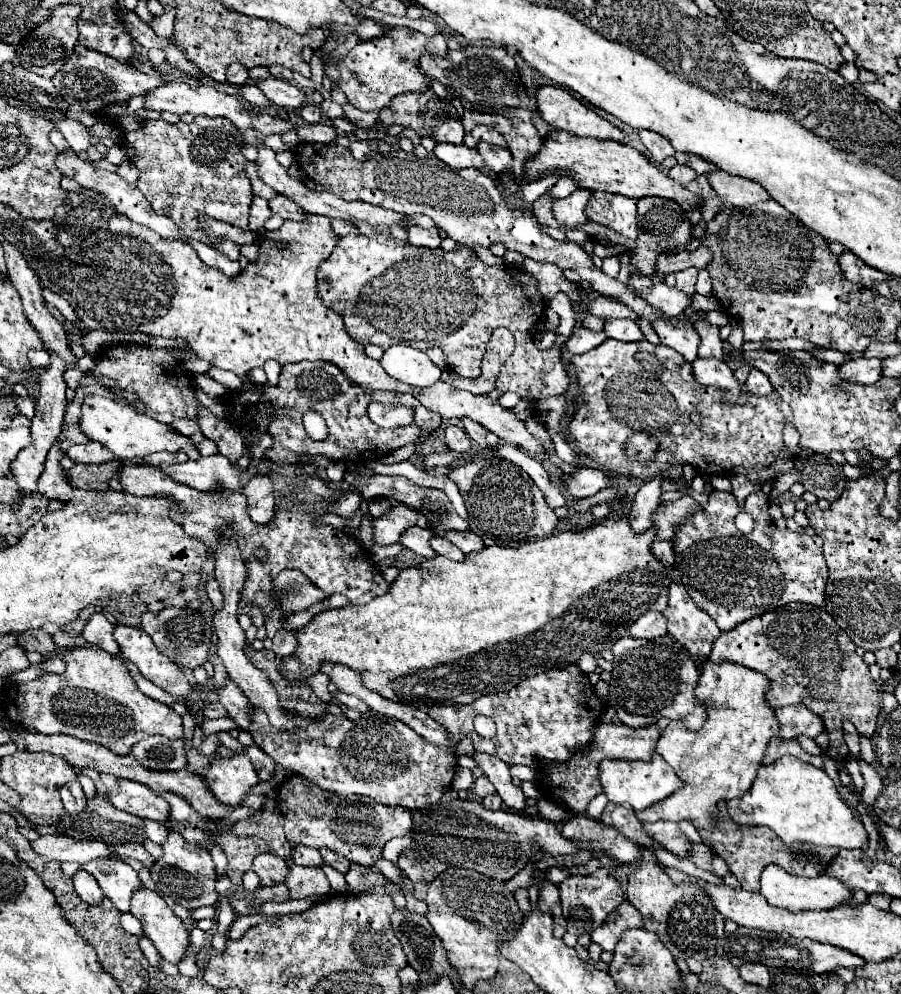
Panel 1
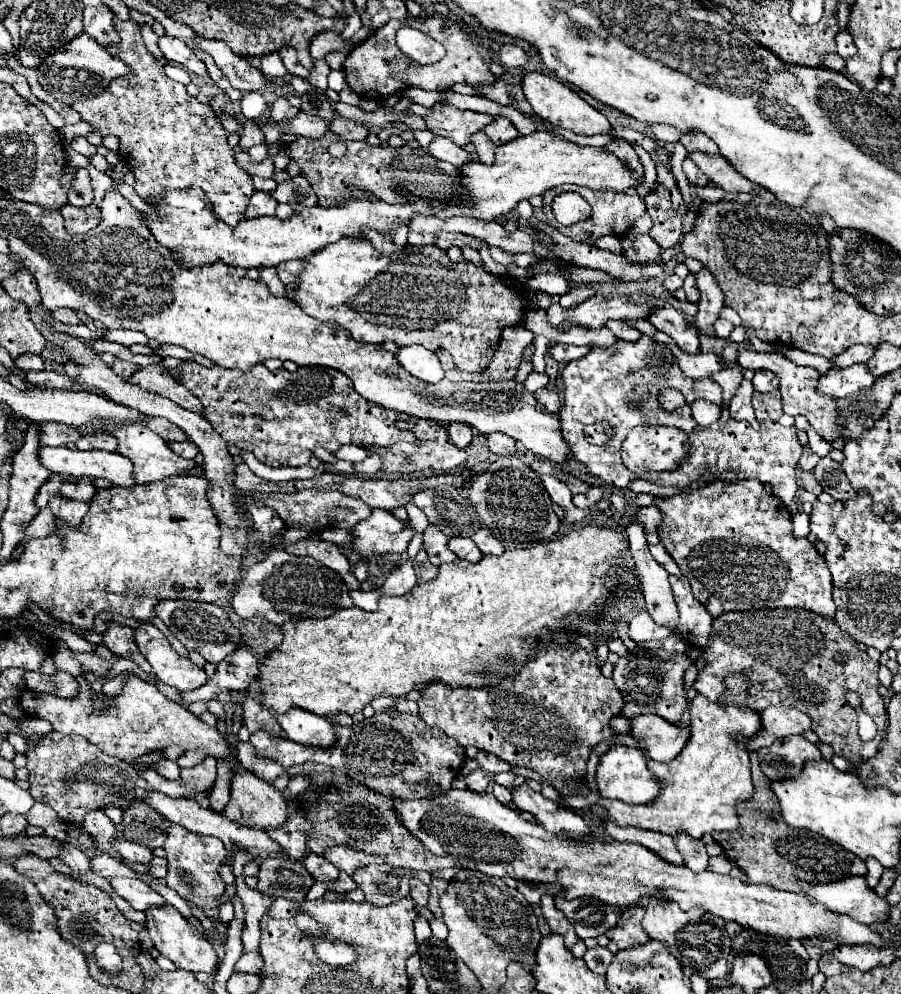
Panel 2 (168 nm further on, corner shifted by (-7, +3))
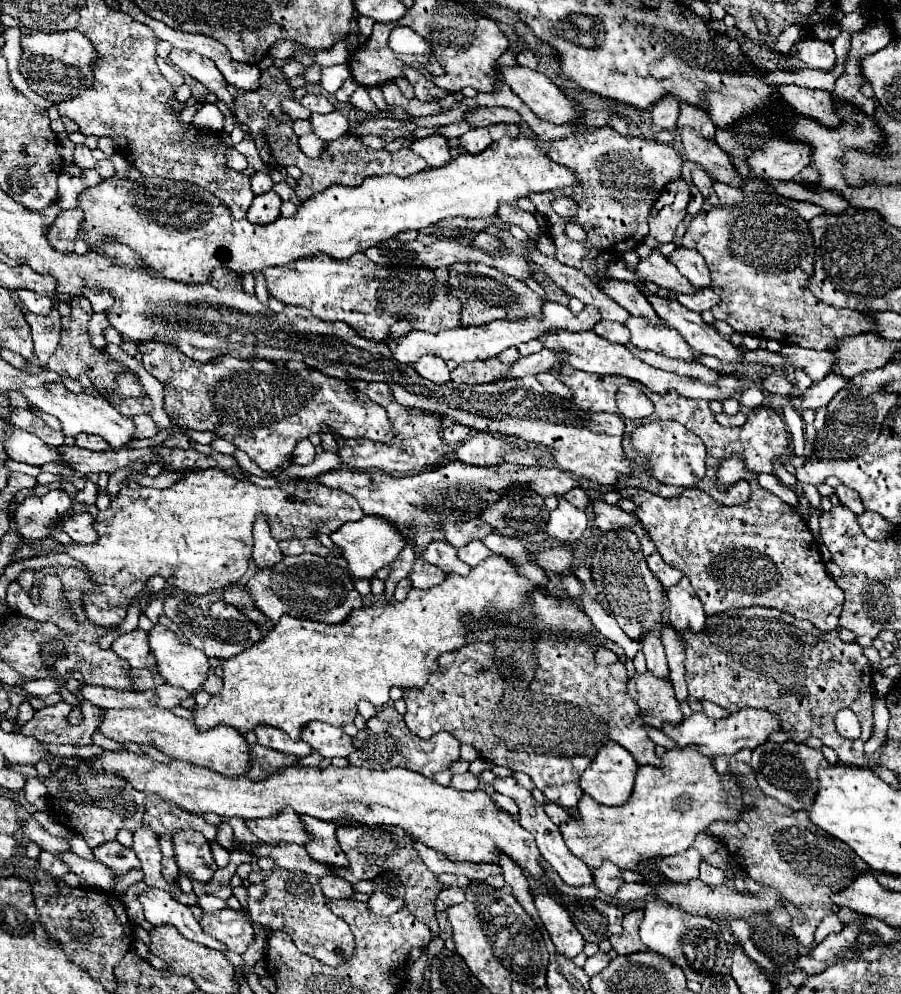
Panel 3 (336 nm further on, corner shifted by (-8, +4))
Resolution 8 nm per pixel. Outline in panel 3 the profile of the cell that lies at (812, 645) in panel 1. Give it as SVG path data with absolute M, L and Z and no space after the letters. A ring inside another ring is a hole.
M739 608L727 610L719 616L709 616L703 628L703 634L685 632L685 678L689 686L689 694L697 700L709 700L721 708L727 708L729 714L741 708L767 708L781 716L781 724L785 732L791 734L791 740L803 742L809 736L823 740L825 746L833 748L839 756L841 764L867 768L867 758L863 752L863 742L871 736L873 730L873 668L863 654L859 644L847 644L839 638L837 630L827 634L819 632L809 620L799 620L787 612L775 608ZM841 708L851 708L861 722L861 738L859 742L851 742L843 738L835 728L835 714Z

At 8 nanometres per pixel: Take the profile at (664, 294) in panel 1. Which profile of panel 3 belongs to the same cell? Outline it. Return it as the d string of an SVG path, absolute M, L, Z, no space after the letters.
M545 302L543 304L543 316L541 318L517 318L517 320L497 320L497 322L489 322L483 326L473 326L473 328L459 328L459 330L443 330L437 334L429 334L429 332L409 332L405 338L399 340L391 340L387 338L387 346L389 350L395 354L395 358L399 362L417 362L421 356L425 354L433 354L439 356L443 360L455 360L457 364L465 364L465 362L475 362L475 360L489 360L493 356L497 356L499 352L529 342L531 338L539 338L541 334L547 332L555 332L555 330L571 330L571 332L583 332L583 330L593 330L593 326L597 324L597 308L595 306L585 306L579 314L573 314L567 306L559 304L559 302Z

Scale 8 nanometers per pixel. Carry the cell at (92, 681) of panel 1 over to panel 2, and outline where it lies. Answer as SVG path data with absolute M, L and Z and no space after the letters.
M84 675L76 679L80 683L80 693L74 699L60 699L56 695L24 691L20 695L20 705L24 707L26 713L50 721L54 731L66 735L84 735L106 755L118 757L122 761L134 761L140 755L152 753L156 749L164 749L168 745L178 745L184 751L204 749L214 759L226 759L230 755L232 743L228 737L222 737L216 727L206 725L196 715L186 711L182 705L166 699L154 685L144 683L136 675L126 679L124 693L110 699L110 711L102 711L102 715L98 715L98 707L106 707L104 695L100 693L98 697L94 697Z

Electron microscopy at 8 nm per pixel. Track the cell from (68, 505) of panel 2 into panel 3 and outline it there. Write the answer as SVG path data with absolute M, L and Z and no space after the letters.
M69 514L61 522L61 530L79 544L93 544L97 540L97 532L93 530L93 516L83 514Z

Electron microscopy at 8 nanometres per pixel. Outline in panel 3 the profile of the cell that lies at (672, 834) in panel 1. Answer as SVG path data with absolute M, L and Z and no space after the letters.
M705 860L701 862L701 872L699 872L699 878L701 878L707 886L721 886L721 884L725 882L723 870L709 866Z

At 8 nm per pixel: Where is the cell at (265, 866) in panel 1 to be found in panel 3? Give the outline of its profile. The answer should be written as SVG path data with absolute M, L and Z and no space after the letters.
M279 866L273 868L265 882L249 886L247 912L255 924L261 924L269 930L285 930L303 954L309 954L327 966L343 964L355 950L355 938L349 930L349 924L325 906L319 878L311 878L311 874L283 870Z

